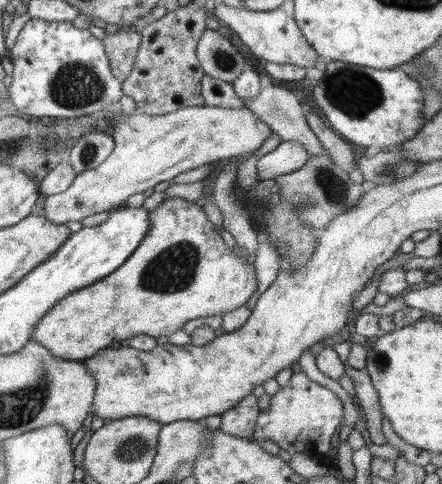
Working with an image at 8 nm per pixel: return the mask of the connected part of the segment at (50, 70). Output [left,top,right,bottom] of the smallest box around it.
[7,19,123,118]

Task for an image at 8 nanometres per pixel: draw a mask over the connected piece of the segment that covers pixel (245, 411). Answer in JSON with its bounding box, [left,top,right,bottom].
[219,394,259,441]

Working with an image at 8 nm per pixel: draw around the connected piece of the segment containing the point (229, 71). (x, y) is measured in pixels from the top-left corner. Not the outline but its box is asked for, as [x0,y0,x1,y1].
[196,24,249,82]

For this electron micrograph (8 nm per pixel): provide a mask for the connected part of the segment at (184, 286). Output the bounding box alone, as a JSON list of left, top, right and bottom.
[31,197,257,361]

